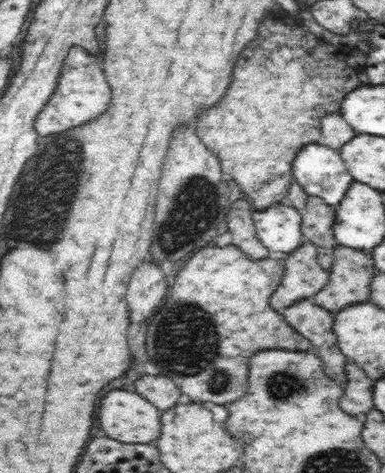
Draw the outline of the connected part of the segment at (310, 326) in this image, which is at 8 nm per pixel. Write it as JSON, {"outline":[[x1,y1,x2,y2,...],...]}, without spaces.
{"outline":[[307,300,297,302,283,310,283,318,293,326,301,336,311,341,311,352,315,352,325,364,325,370,339,372,349,360,339,352,338,342,333,332,334,313,315,306]]}

